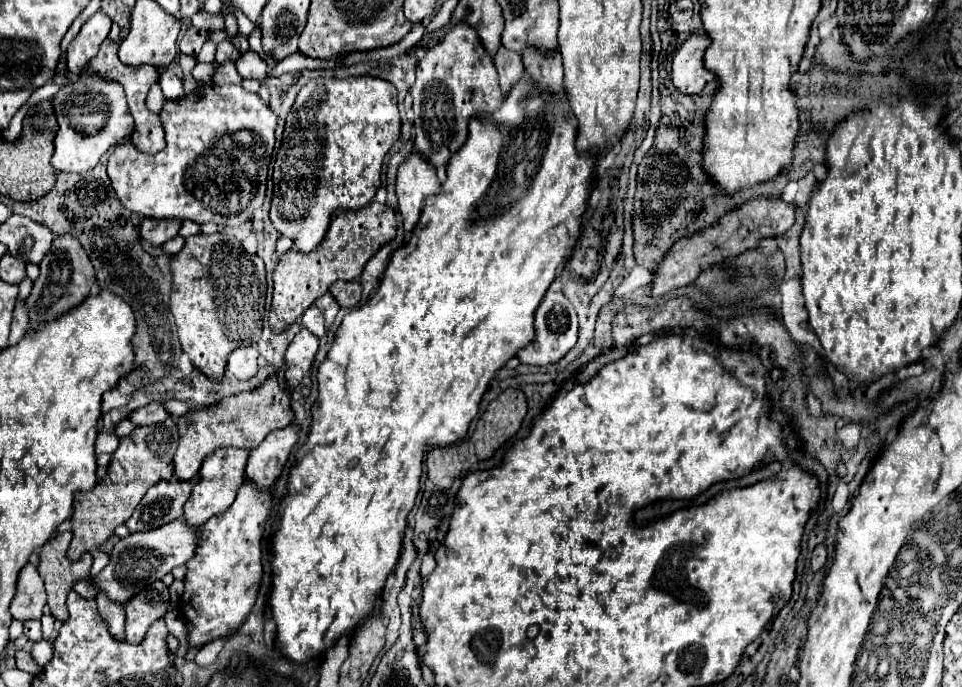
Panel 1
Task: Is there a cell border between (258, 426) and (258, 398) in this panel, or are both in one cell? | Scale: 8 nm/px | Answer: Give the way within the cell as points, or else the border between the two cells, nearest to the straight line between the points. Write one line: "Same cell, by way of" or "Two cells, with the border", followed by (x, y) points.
Same cell, by way of (252, 411)

